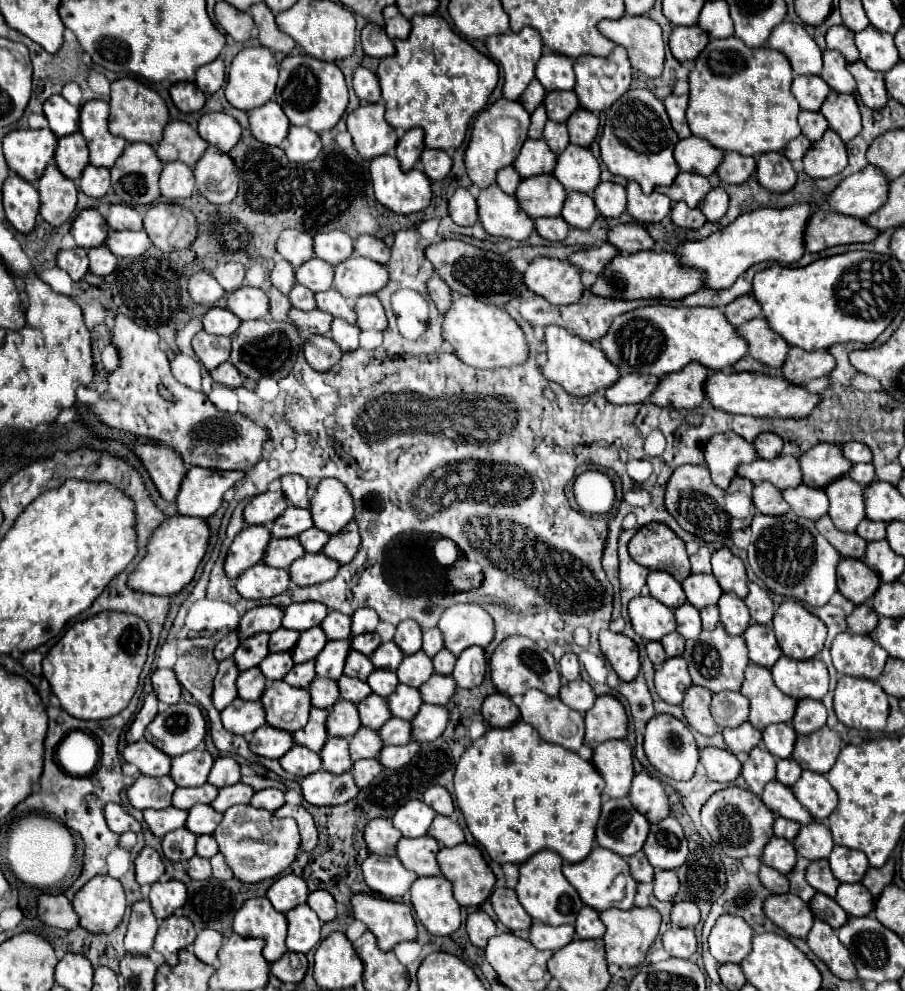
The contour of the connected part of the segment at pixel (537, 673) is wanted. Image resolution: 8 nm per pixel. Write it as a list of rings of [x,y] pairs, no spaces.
[[[510,636],[500,644],[500,648],[496,648],[490,658],[490,672],[498,692],[504,692],[508,696],[524,694],[528,688],[542,690],[548,696],[558,696],[560,690],[560,672],[556,660],[548,650],[540,648],[536,642],[524,636]]]

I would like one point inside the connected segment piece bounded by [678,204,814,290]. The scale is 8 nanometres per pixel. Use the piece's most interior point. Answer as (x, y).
(777, 234)

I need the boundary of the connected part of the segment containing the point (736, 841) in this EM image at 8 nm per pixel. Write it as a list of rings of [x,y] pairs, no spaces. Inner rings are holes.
[[[728,786],[710,796],[708,804],[704,804],[702,808],[702,824],[708,828],[714,842],[718,842],[724,854],[732,858],[744,858],[744,856],[760,858],[766,842],[772,836],[772,824],[774,824],[774,834],[786,840],[794,840],[800,830],[800,824],[786,818],[776,818],[774,822],[774,814],[766,808],[760,796],[738,786]]]

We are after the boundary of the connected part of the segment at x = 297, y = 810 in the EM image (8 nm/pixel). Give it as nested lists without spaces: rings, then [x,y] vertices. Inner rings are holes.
[[[284,804],[282,808],[278,808],[274,812],[278,818],[294,818],[298,822],[298,830],[300,830],[300,838],[302,838],[302,850],[310,852],[316,848],[318,844],[318,830],[316,830],[316,824],[314,824],[314,818],[312,814],[300,804],[300,806],[292,806],[292,804]]]

